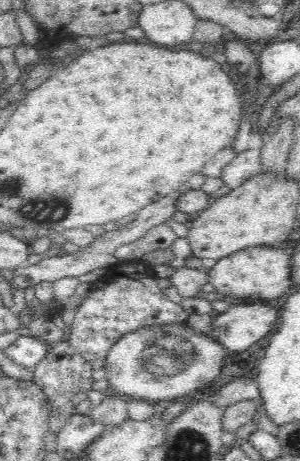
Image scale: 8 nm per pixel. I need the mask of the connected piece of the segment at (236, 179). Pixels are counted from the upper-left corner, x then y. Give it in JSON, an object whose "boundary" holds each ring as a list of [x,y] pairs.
{"boundary":[[[249,148],[247,151],[238,153],[234,160],[223,169],[220,179],[229,191],[240,187],[247,179],[253,179],[255,175],[262,172],[260,150]]]}

